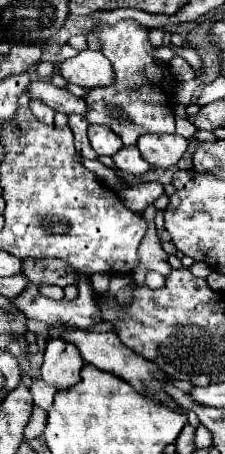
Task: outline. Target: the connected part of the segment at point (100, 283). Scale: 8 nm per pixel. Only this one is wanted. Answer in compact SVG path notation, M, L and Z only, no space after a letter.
M95 273L91 275L91 283L93 285L93 288L99 292L108 290L110 278L110 273Z

